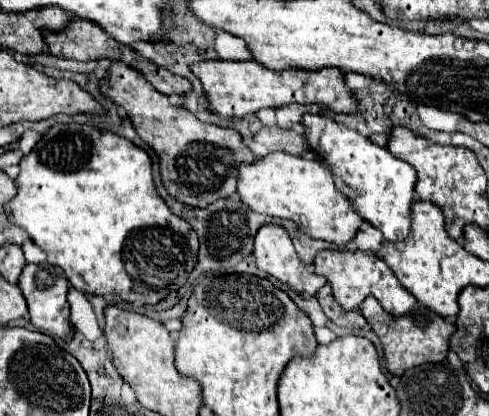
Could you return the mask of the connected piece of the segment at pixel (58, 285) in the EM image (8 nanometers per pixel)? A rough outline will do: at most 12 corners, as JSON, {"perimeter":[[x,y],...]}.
{"perimeter":[[27,264],[17,286],[31,324],[69,340],[69,282],[57,266]]}

